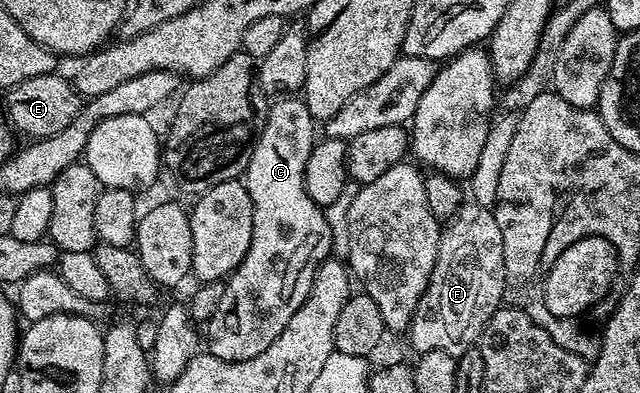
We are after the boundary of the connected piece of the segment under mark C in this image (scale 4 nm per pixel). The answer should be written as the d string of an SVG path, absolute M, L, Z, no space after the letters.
M286 94L274 99L269 105L269 113L263 126L263 134L251 154L251 162L245 167L243 183L251 198L253 225L251 226L251 246L243 262L232 276L224 281L223 298L210 318L208 355L227 362L243 362L255 358L283 334L283 326L295 318L299 306L307 298L313 285L315 274L323 261L330 259L333 251L332 234L327 218L318 204L311 202L305 189L305 167L315 143L313 136L315 121L307 110L304 99Z

